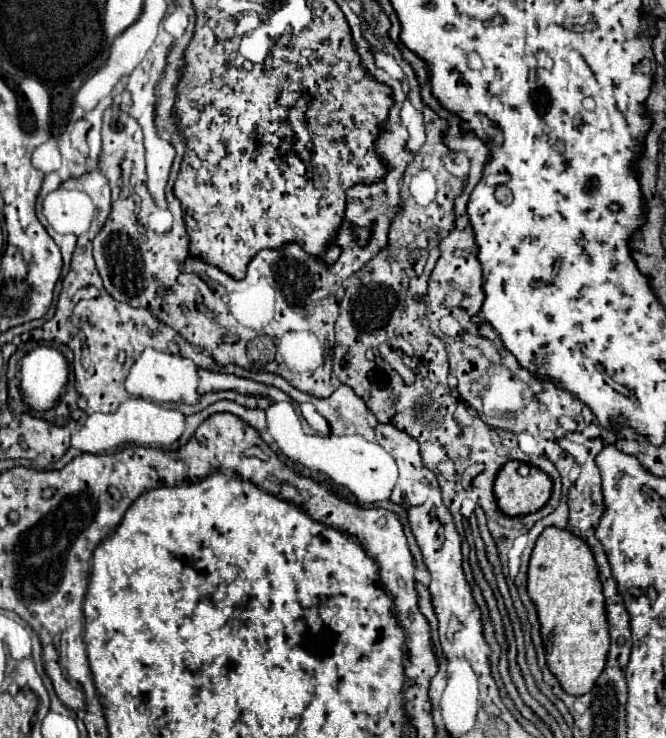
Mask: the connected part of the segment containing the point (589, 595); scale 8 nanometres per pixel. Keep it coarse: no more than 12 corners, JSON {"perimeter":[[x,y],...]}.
{"perimeter":[[545,528],[527,594],[561,688],[587,694],[609,626],[589,546]]}

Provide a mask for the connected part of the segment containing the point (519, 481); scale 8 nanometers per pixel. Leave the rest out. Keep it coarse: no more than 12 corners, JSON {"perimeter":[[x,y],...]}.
{"perimeter":[[517,460],[503,464],[493,486],[507,516],[537,512],[549,500],[553,482]]}

